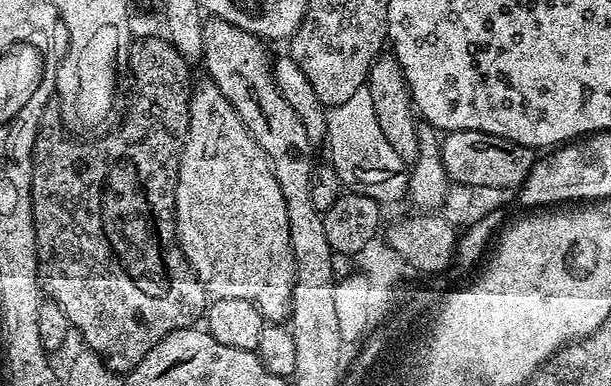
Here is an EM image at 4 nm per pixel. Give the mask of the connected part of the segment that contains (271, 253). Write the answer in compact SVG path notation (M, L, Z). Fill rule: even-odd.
M205 83L205 85L197 84L192 94L192 102L190 103L190 115L188 116L188 137L184 140L184 149L180 153L180 167L176 175L176 240L180 243L180 250L183 251L184 257L187 259L188 264L192 266L194 272L196 272L196 278L204 285L209 294L213 298L218 297L233 297L234 299L246 299L247 301L253 301L258 307L258 311L264 316L265 322L268 323L280 323L289 316L292 308L292 294L296 285L296 267L294 263L294 255L292 254L290 243L290 223L288 222L288 216L286 215L286 199L282 195L282 187L278 183L278 179L274 175L272 170L272 163L268 160L268 157L264 152L260 150L260 144L253 139L251 131L244 126L244 120L238 115L238 111L233 107L231 103L227 101L222 95L222 91L214 84Z

